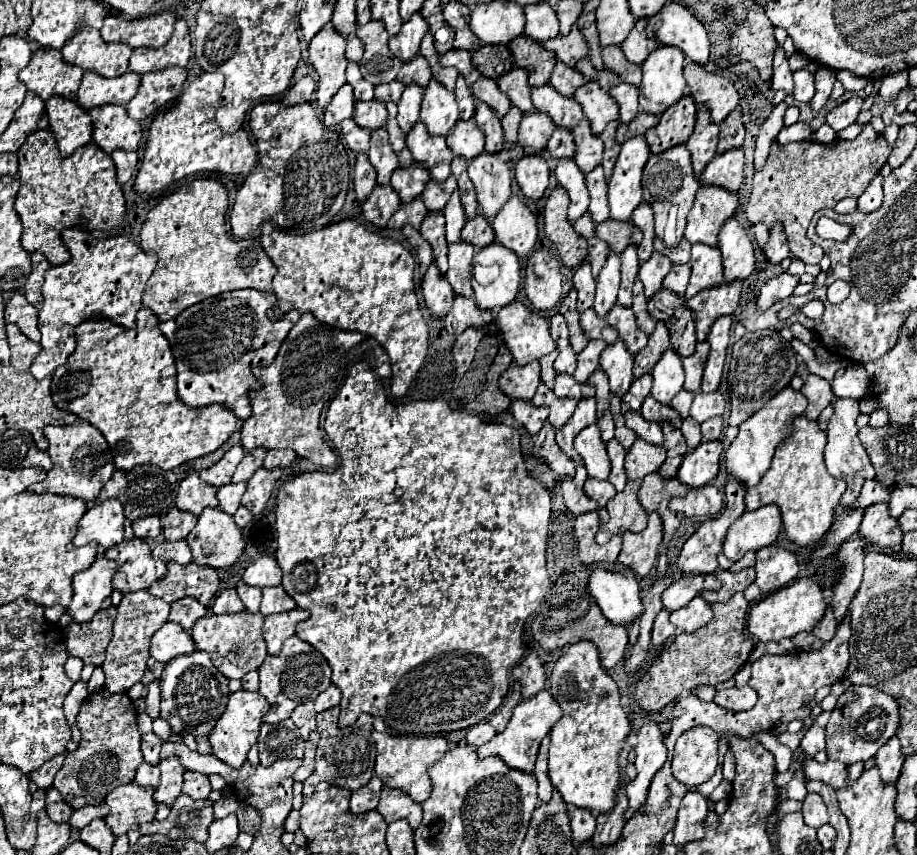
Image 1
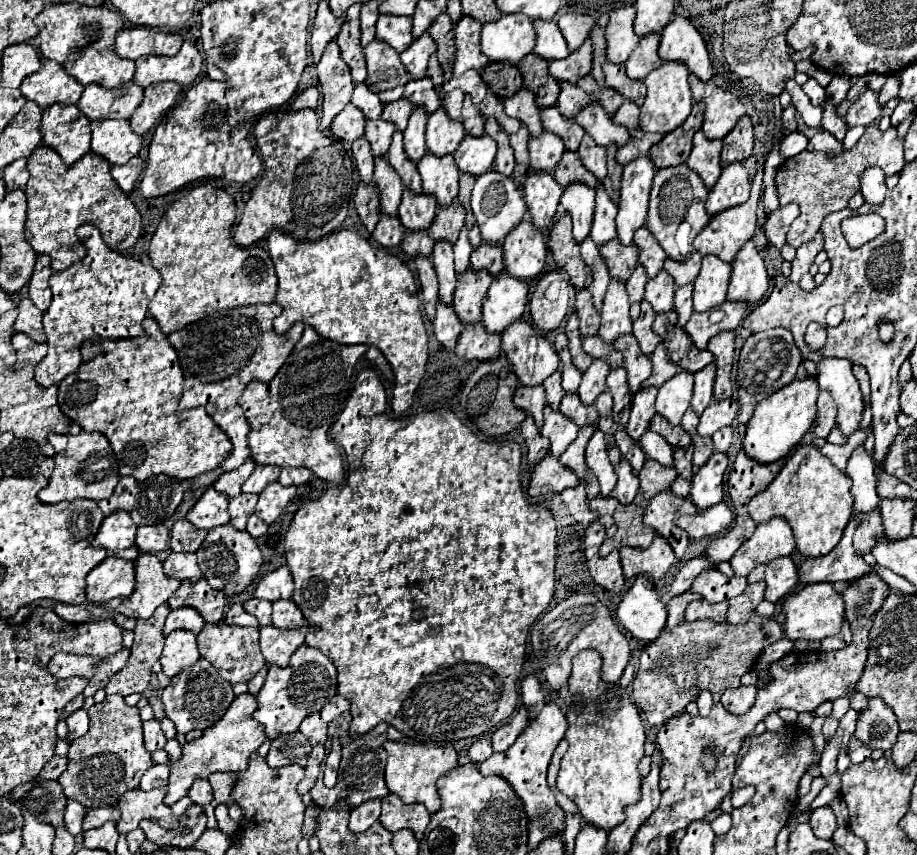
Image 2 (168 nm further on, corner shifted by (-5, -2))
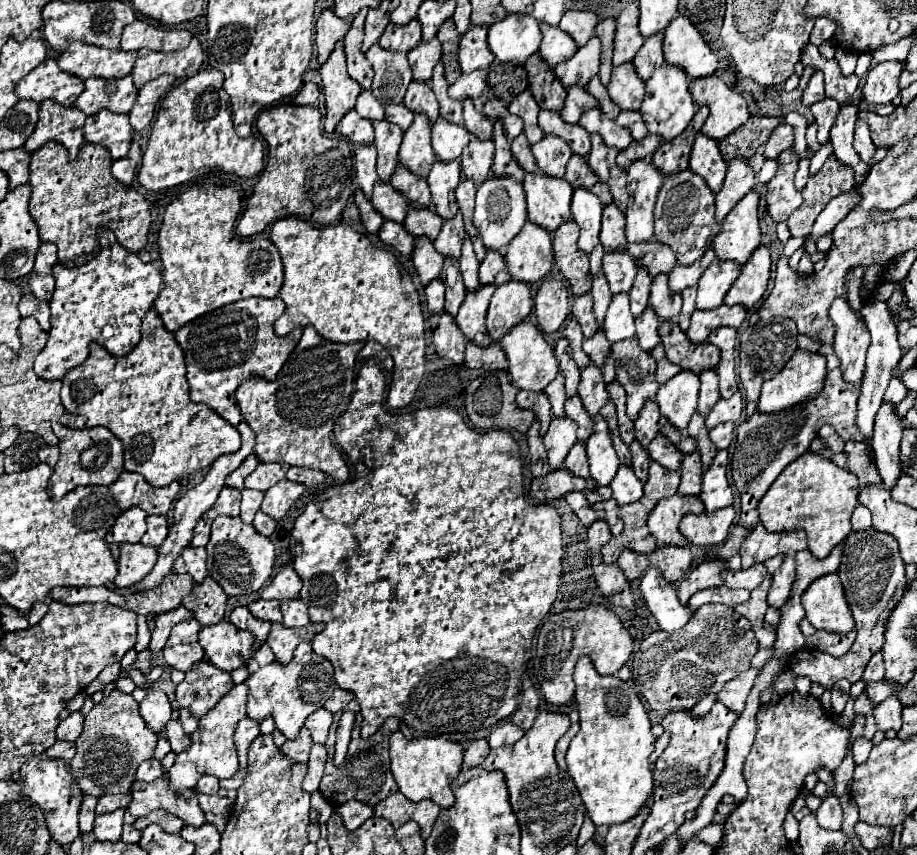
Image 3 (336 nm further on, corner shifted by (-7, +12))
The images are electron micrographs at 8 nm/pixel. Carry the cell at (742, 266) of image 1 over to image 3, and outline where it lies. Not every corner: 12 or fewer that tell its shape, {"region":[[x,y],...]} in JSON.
{"region":[[760,245],[724,303],[752,309],[770,281],[770,251]]}

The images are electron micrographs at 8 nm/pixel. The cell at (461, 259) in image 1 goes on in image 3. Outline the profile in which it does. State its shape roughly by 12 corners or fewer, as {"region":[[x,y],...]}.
{"region":[[496,285],[468,293],[456,315],[464,337],[478,347],[486,333],[486,309]]}

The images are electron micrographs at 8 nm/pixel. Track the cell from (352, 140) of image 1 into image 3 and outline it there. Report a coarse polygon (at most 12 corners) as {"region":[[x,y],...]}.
{"region":[[374,145],[354,149],[358,187],[370,199],[376,175]]}

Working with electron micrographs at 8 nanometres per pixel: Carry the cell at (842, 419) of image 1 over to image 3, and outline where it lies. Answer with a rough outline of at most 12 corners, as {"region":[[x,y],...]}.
{"region":[[844,297],[828,311],[844,379],[862,379],[870,333]]}

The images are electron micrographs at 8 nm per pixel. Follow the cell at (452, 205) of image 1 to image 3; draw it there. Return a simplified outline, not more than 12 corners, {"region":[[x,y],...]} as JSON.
{"region":[[472,241],[462,245],[460,273],[468,291],[480,287]]}

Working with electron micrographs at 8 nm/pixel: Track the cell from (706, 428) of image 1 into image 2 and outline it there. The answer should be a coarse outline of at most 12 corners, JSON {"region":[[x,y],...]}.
{"region":[[732,427],[712,435],[716,451],[726,453],[732,441]]}

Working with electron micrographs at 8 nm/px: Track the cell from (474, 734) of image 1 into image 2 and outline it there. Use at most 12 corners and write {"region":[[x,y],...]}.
{"region":[[486,737],[468,749],[472,763],[482,763],[494,753]]}

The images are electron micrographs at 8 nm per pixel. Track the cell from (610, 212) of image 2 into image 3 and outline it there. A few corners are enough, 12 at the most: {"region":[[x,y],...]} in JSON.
{"region":[[614,205],[602,213],[604,251],[624,251],[624,213]]}

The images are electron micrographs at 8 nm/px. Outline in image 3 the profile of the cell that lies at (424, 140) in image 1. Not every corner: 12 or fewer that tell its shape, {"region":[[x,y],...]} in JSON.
{"region":[[456,161],[434,163],[428,175],[432,207],[454,219],[460,183]]}

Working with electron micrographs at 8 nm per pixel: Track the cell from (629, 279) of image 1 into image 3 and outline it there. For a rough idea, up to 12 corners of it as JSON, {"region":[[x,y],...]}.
{"region":[[640,269],[628,293],[632,315],[648,307],[652,279]]}

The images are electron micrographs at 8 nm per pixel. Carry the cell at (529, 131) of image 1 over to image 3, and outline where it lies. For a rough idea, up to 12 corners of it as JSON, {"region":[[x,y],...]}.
{"region":[[560,137],[532,145],[540,173],[564,177],[572,151]]}

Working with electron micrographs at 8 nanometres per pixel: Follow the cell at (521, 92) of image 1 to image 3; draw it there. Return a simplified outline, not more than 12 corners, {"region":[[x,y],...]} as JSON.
{"region":[[528,89],[512,99],[508,111],[524,121],[530,145],[544,137],[540,107]]}

